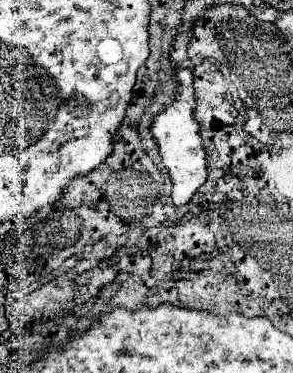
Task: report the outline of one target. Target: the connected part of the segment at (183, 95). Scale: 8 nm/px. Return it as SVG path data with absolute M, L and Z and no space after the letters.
M181 23L177 29L177 37L173 43L173 49L169 53L169 63L175 69L175 75L179 79L179 87L175 91L175 99L171 101L171 105L167 105L161 113L157 113L153 117L153 125L151 125L151 135L157 143L157 151L161 155L161 163L165 165L165 169L171 175L171 183L173 183L173 191L171 191L171 199L175 207L181 207L185 203L189 203L189 199L193 197L193 193L205 183L207 179L207 161L205 161L205 149L203 149L203 141L199 135L199 125L193 119L193 107L195 107L195 97L193 97L193 77L191 77L191 63L183 51L183 41L187 41L191 35L191 23Z

